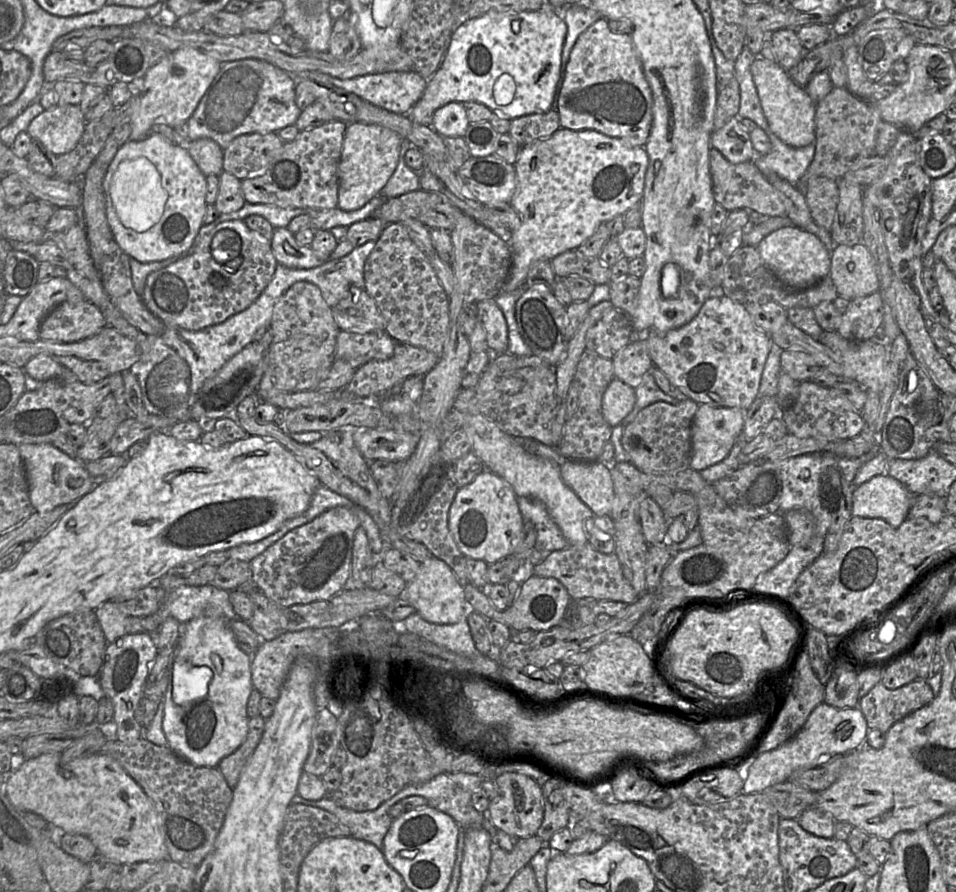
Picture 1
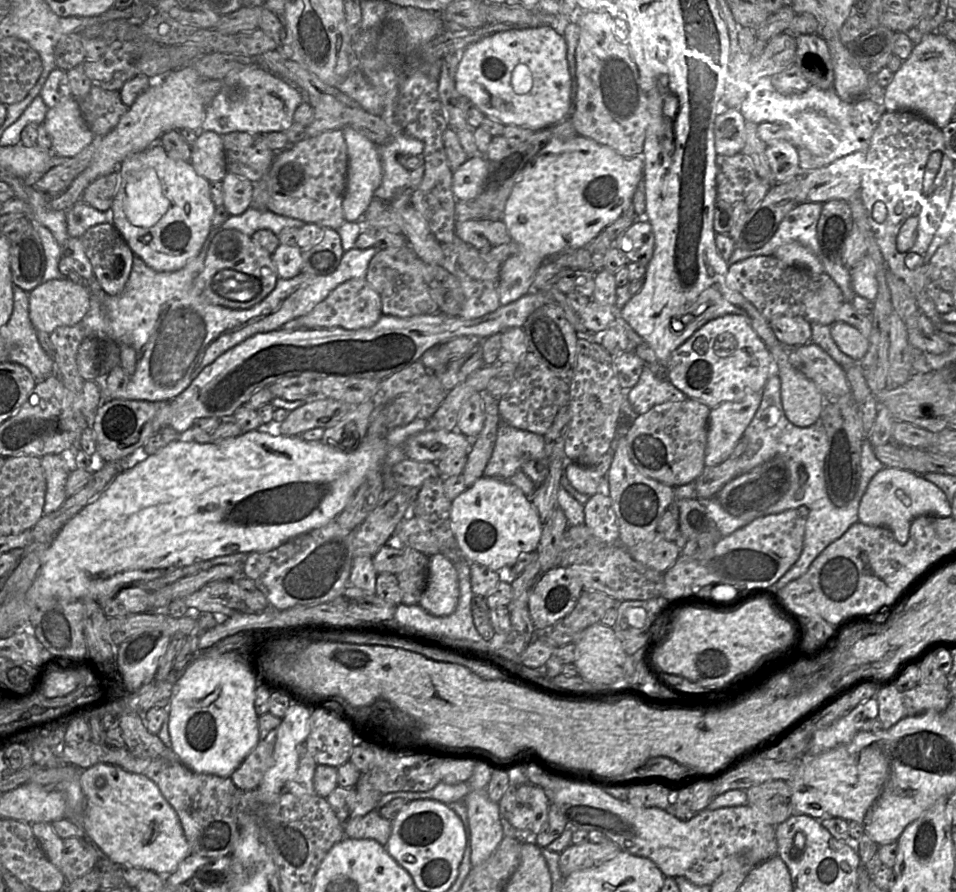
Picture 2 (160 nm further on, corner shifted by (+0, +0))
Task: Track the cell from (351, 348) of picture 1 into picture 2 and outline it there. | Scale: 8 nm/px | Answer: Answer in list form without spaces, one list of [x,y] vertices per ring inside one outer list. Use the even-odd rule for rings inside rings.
[[[532,285],[528,293],[519,299],[506,305],[500,305],[495,311],[475,319],[454,317],[440,311],[435,314],[405,318],[382,314],[373,326],[356,330],[334,327],[309,330],[277,329],[267,333],[259,333],[219,356],[199,373],[188,388],[168,401],[168,406],[171,408],[171,418],[165,427],[171,427],[179,434],[186,435],[198,419],[229,419],[254,392],[286,377],[384,379],[419,360],[423,353],[434,345],[444,344],[459,337],[486,338],[509,328],[522,327],[528,316],[544,304],[546,304],[544,292]]]

